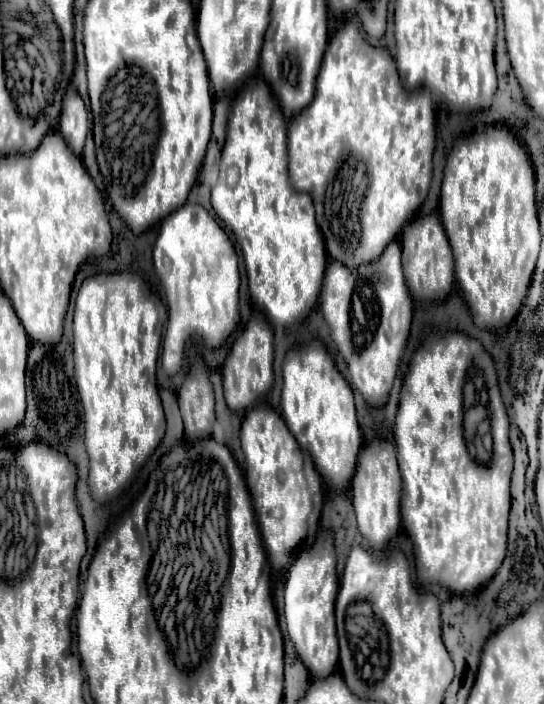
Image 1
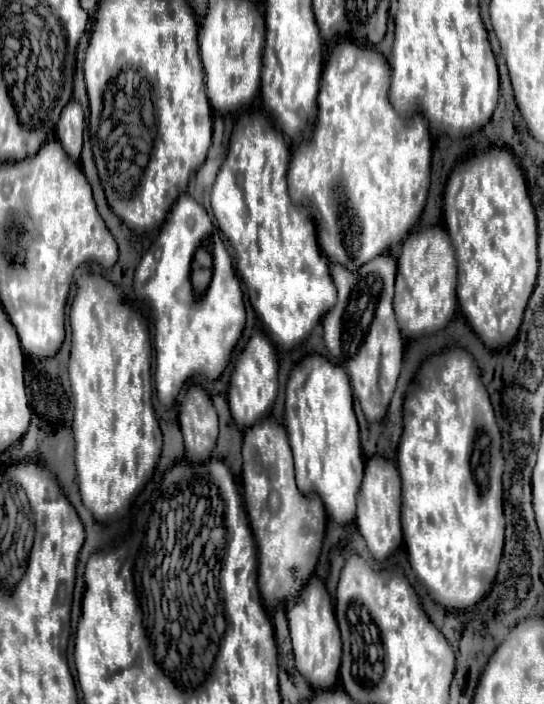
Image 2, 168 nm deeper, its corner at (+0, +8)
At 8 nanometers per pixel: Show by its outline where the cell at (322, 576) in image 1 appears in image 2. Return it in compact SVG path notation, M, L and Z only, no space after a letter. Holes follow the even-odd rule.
M309 578L305 590L301 590L301 598L297 598L297 602L289 602L287 620L289 620L297 670L309 680L313 688L331 688L337 680L341 664L341 636L333 614L331 596L319 578Z

